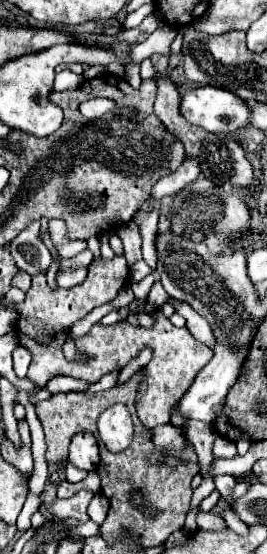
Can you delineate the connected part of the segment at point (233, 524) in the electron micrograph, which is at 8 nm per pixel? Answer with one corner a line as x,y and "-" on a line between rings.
230,506
226,508
221,517
225,520
229,529
235,531
237,535
249,535
249,527
241,523
241,520
235,515

